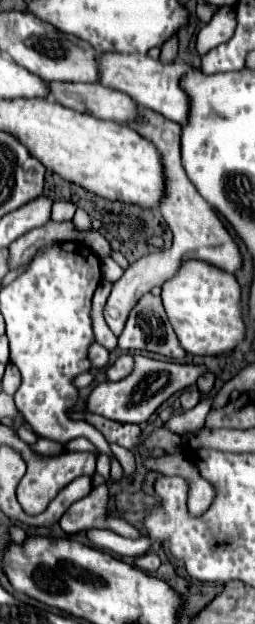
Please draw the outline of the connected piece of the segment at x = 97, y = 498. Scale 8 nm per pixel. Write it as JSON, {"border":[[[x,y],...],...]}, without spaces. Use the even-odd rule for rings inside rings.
{"border":[[[103,483],[103,485],[95,487],[87,497],[73,503],[61,517],[59,525],[67,534],[87,531],[87,529],[95,529],[95,527],[107,527],[123,537],[139,535],[139,531],[133,525],[125,523],[123,519],[107,517],[105,507],[107,507],[107,485]]]}

